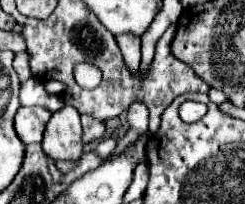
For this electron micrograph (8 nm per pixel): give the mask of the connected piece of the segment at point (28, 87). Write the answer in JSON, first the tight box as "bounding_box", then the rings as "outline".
{"bounding_box":[21,76,51,108],"outline":[[[31,76],[27,82],[21,84],[21,104],[23,106],[43,106],[43,108],[51,104],[51,96],[43,88],[41,80]]]}

